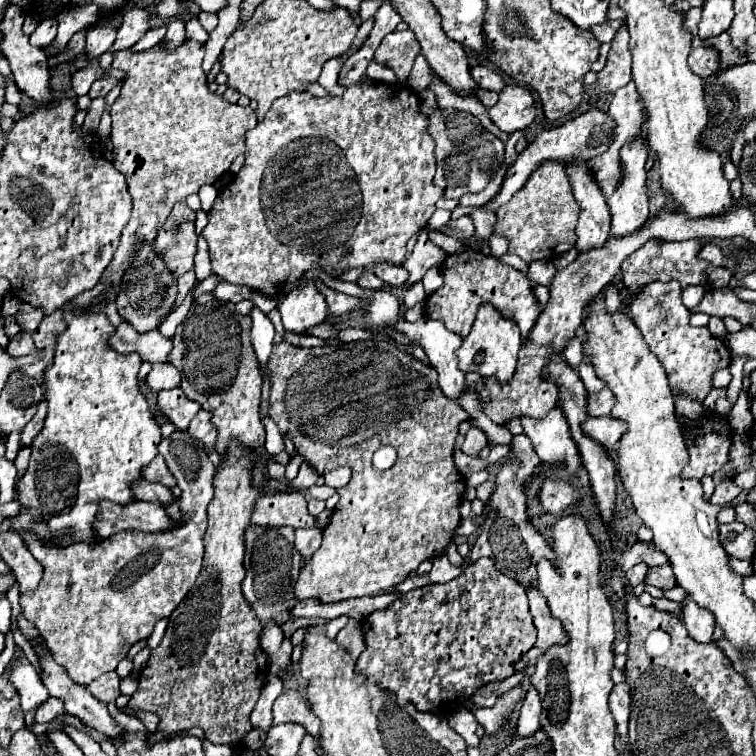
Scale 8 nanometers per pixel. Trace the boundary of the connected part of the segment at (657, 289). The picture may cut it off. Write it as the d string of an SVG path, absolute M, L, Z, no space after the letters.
M652 282L650 286L646 286L646 290L642 290L642 294L638 294L638 298L630 298L630 304L626 306L626 304L622 304L614 284L608 284L604 288L604 298L606 298L608 310L622 312L636 322L636 326L644 334L648 348L658 356L658 360L666 368L672 390L682 392L680 396L674 396L676 414L692 420L692 418L702 416L702 412L704 412L702 402L710 392L712 374L720 368L730 366L730 352L722 340L718 340L710 334L708 328L692 328L688 324L690 312L682 304L680 296L682 296L682 290L680 290L678 282L666 282L666 284Z

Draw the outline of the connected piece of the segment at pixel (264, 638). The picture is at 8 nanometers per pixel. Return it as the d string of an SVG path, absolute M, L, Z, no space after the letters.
M266 622L262 636L260 636L260 644L262 650L266 650L266 654L274 654L280 650L280 644L284 640L284 634L280 630L280 626L276 622Z

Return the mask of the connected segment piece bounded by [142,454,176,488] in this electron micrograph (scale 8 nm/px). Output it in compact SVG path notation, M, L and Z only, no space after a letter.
M156 454L156 458L150 464L142 466L142 476L150 482L160 482L168 488L176 486L176 478L170 474L170 470L168 470L168 466L160 454Z

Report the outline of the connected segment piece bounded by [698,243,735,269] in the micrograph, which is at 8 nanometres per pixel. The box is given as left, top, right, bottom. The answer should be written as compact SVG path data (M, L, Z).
M713 243L705 245L698 254L698 258L709 261L714 266L723 266L728 269L735 267L735 262L725 256L722 250Z

